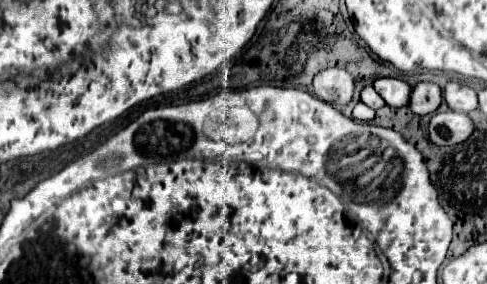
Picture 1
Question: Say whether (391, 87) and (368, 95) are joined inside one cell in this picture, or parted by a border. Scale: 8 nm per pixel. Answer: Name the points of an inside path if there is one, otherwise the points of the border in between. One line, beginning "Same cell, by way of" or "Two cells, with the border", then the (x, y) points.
Two cells, with the border (373, 85), (375, 92), (377, 92), (377, 94), (379, 94), (379, 96), (381, 96), (381, 98), (385, 101), (385, 107)

